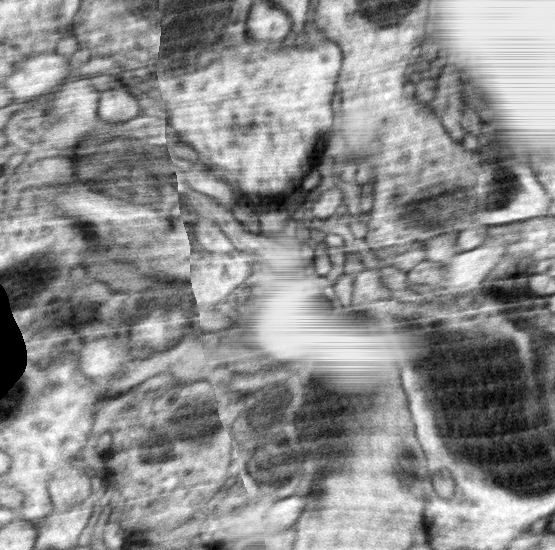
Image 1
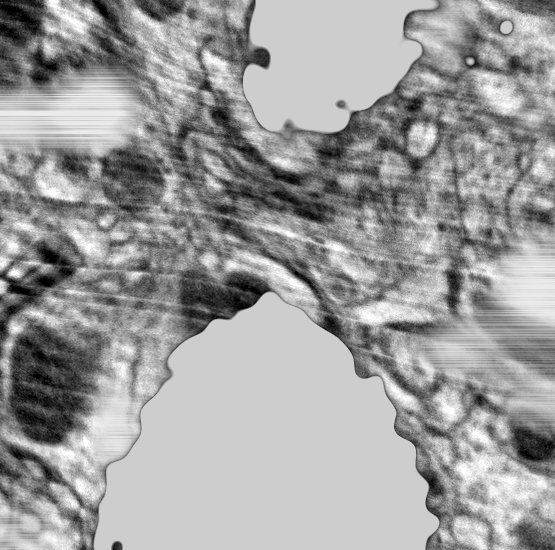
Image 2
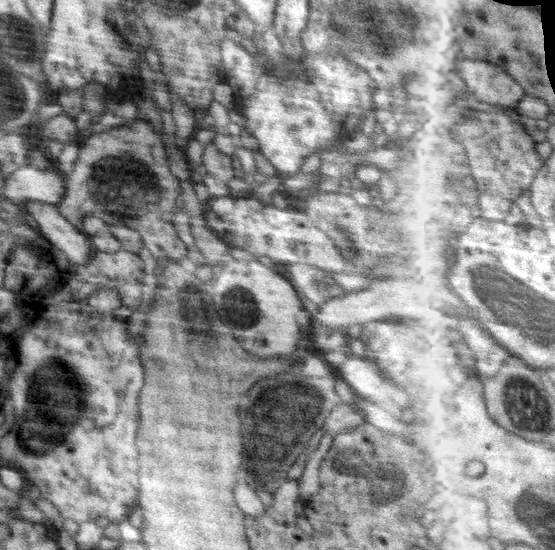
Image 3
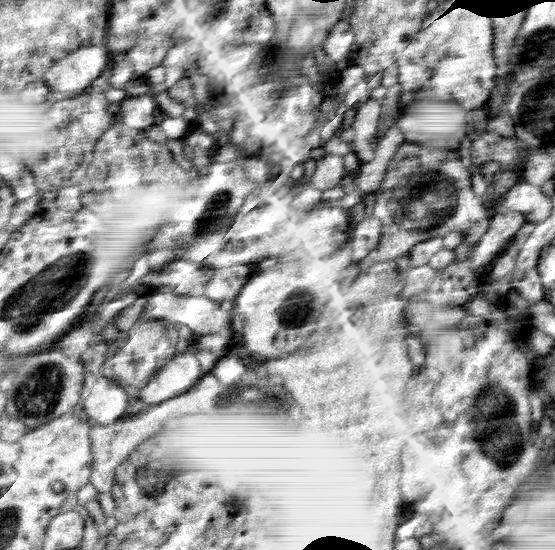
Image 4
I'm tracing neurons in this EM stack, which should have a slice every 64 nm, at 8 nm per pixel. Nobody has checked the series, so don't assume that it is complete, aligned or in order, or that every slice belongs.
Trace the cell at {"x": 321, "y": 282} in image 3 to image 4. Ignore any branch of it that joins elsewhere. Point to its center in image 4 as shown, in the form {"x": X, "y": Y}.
{"x": 224, "y": 288}

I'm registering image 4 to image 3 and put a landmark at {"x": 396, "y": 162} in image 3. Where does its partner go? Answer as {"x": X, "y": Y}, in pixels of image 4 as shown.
{"x": 171, "y": 130}

